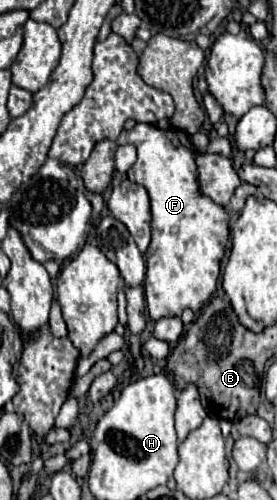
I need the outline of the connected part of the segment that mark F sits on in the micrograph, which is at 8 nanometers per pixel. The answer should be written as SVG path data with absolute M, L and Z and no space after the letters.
M136 123L132 131L122 131L116 143L136 145L138 159L128 171L128 179L144 185L152 201L152 241L146 251L144 279L150 319L180 317L184 309L198 313L216 293L220 261L228 245L228 211L200 193L196 149L186 131Z

